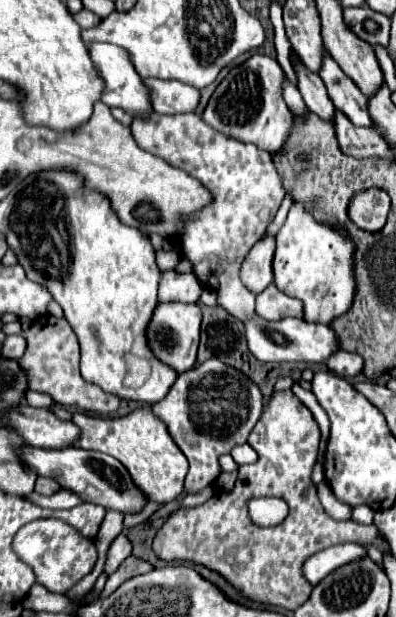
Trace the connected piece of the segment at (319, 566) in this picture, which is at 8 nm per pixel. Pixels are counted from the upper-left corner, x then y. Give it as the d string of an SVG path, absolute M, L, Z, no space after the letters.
M353 542L337 544L337 546L331 546L331 548L325 548L325 550L313 554L305 562L303 574L305 574L307 582L311 582L311 586L317 586L317 582L321 582L321 578L325 578L335 568L339 568L339 566L343 566L347 562L359 560L363 556L367 556L367 552L359 544L353 544Z

